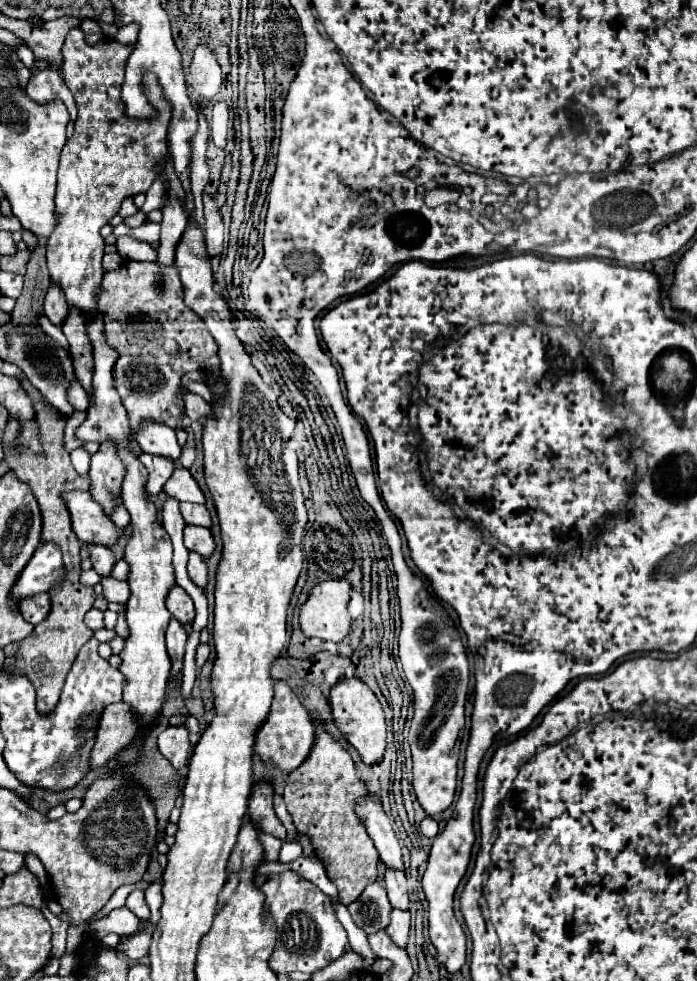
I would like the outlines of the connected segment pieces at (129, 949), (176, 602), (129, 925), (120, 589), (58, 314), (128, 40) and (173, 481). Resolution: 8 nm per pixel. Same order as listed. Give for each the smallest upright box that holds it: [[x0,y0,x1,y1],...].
[[115,923,153,961],[167,585,195,625],[91,907,139,939],[101,577,129,603],[43,281,67,327],[115,23,139,45],[165,467,205,505]]

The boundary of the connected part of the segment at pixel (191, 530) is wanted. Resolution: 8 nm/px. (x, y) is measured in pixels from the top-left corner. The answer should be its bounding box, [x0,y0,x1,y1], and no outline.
[185,527,215,559]

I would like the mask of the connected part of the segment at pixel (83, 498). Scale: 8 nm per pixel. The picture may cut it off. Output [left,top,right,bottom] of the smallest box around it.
[65,491,125,547]

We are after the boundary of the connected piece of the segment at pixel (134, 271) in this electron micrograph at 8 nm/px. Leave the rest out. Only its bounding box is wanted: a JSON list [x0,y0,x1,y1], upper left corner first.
[97,261,219,457]

